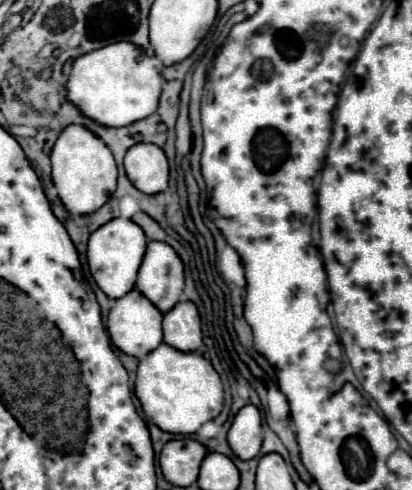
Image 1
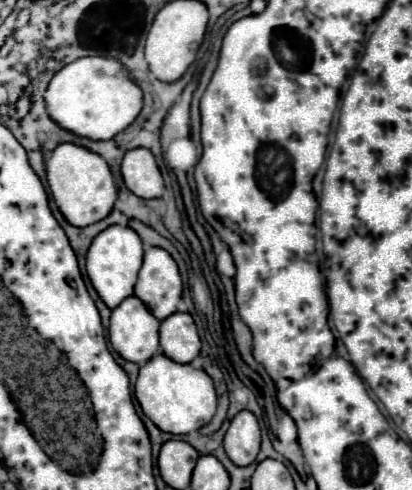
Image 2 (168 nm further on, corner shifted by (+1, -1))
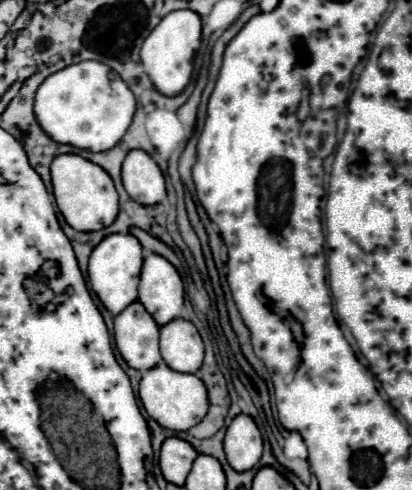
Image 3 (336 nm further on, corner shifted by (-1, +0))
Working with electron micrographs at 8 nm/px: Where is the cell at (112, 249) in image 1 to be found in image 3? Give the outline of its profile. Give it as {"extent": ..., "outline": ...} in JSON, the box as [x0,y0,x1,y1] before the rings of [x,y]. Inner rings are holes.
{"extent":[88,233,144,315],"outline":[[[112,233],[96,245],[90,257],[88,265],[88,277],[92,291],[100,297],[100,301],[106,305],[106,309],[112,315],[118,315],[124,311],[132,301],[138,299],[138,279],[140,279],[140,269],[144,261],[144,251],[140,241],[134,235],[122,235],[122,233]]]}

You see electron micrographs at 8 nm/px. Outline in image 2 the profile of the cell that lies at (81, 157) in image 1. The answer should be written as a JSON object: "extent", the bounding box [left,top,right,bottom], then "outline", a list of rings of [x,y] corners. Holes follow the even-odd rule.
{"extent":[46,144,116,228],"outline":[[[60,144],[48,156],[46,178],[58,210],[72,226],[84,228],[104,220],[116,202],[116,186],[106,160],[76,144]]]}

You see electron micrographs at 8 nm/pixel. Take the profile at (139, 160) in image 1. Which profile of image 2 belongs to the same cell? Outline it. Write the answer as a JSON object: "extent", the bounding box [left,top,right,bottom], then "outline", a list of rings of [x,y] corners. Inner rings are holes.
{"extent":[122,150,164,198],"outline":[[[128,150],[122,160],[122,178],[138,198],[162,198],[164,180],[150,150]]]}

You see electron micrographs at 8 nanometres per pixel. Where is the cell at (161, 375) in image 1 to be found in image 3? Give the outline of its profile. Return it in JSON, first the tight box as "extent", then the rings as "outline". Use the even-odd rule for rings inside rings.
{"extent":[138,363,208,431],"outline":[[[166,363],[144,371],[138,395],[144,403],[146,413],[158,425],[172,431],[188,431],[192,425],[198,425],[208,413],[208,389],[204,389],[204,381],[200,381],[200,377],[194,373],[178,373]]]}

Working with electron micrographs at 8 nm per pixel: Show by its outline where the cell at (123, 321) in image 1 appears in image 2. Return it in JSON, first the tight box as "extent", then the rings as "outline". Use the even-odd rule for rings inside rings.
{"extent":[110,298,160,362],"outline":[[[126,298],[110,316],[110,344],[128,362],[146,362],[160,354],[158,346],[160,322],[136,298]]]}

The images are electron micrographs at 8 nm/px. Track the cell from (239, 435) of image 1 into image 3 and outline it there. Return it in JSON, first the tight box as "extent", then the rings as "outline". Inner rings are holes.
{"extent":[224,415,262,471],"outline":[[[238,415],[226,429],[224,451],[236,471],[252,469],[262,457],[262,435],[250,415]]]}

